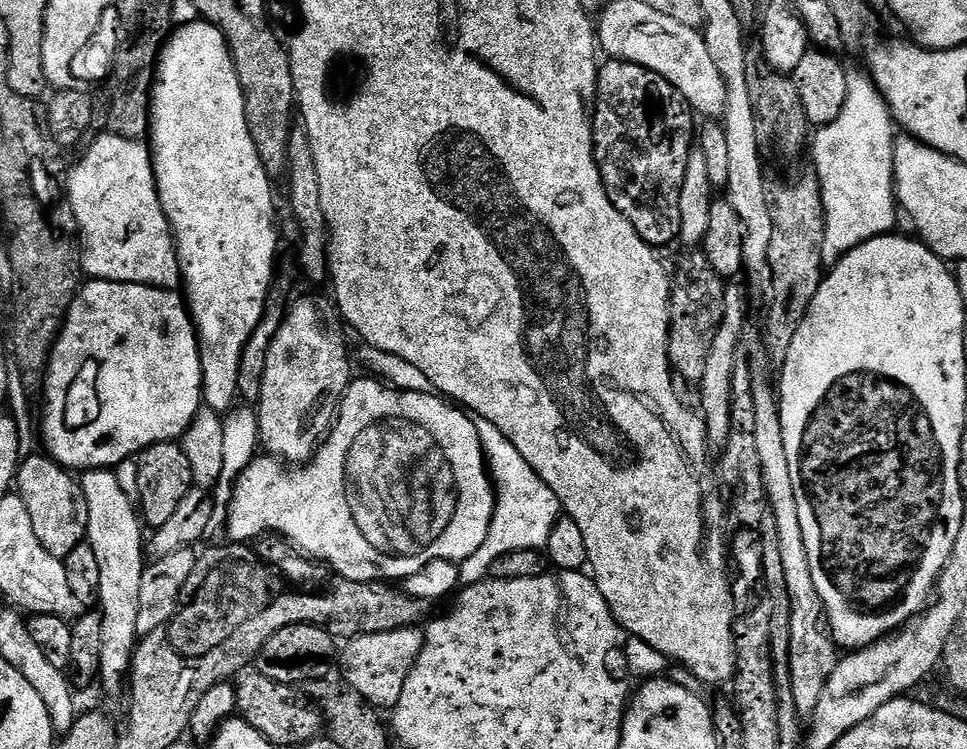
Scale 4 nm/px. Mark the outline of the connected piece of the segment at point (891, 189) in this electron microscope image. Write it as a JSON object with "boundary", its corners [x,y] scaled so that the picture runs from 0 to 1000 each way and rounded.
{"boundary":[[[884,93],[877,97],[877,130],[875,131],[875,142],[871,142],[871,152],[867,152],[867,158],[862,158],[862,163],[858,163],[853,171],[844,171],[842,180],[838,187],[838,208],[840,203],[840,214],[844,235],[848,239],[848,258],[850,259],[850,270],[852,271],[852,327],[850,328],[850,344],[853,354],[859,355],[865,348],[872,344],[879,334],[883,334],[887,328],[891,328],[891,323],[896,323],[905,315],[916,315],[923,308],[922,304],[927,299],[927,283],[929,288],[929,268],[927,264],[927,252],[925,242],[927,234],[925,232],[925,195],[927,194],[928,178],[925,172],[925,162],[922,159],[922,146],[919,144],[914,128],[906,117],[906,111],[903,109],[901,101],[897,95]]]}

